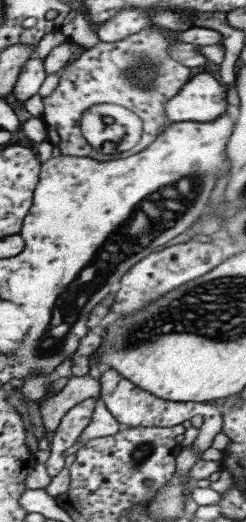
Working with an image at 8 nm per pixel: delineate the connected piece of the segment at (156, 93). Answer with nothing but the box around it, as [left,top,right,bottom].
[41,24,224,161]

